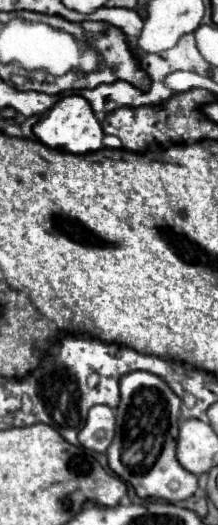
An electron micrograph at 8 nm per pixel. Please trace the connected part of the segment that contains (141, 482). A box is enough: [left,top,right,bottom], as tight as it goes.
[108,372,198,502]

